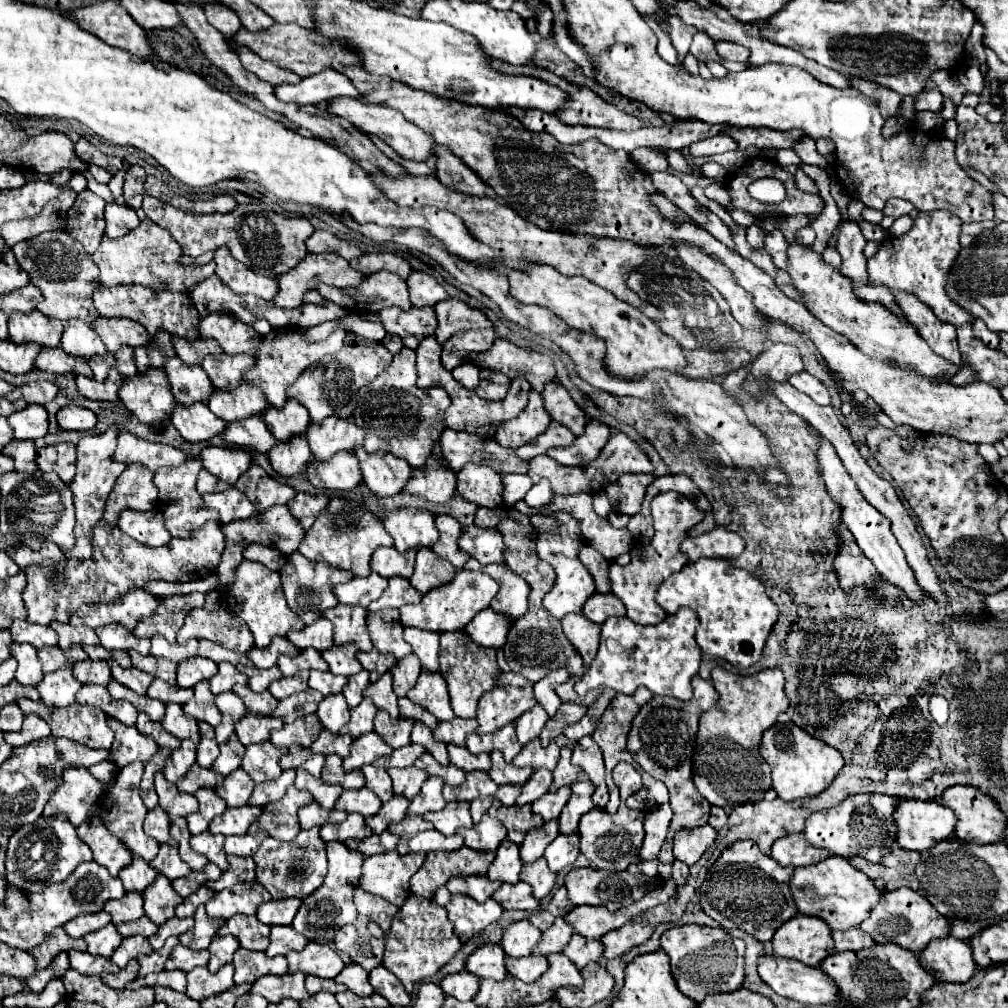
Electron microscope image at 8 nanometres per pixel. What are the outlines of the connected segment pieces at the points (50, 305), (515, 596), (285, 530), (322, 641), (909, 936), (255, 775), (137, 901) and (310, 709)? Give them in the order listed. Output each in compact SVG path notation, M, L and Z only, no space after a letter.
M44 232L44 236L34 236L24 244L16 244L12 248L18 264L30 274L30 282L36 284L44 296L40 302L40 312L48 318L56 320L82 320L86 324L94 324L98 312L92 304L92 288L88 288L88 280L96 278L96 264L92 256L84 252L82 244L76 244L66 232Z
M472 558L468 560L468 566L464 566L464 568L484 572L500 584L500 592L490 602L490 608L494 612L502 612L512 622L518 620L520 616L524 616L524 612L528 608L528 592L530 592L524 578L510 572L510 568L504 566L504 564L486 564L484 566L484 564L480 564L478 560L472 560Z
M286 506L268 508L266 512L258 512L248 519L223 524L222 532L226 538L226 548L224 548L224 554L222 554L220 564L216 568L218 588L230 588L234 584L234 570L242 562L242 552L246 550L246 546L264 544L264 546L272 546L272 548L280 550L284 556L288 556L294 550L298 550L300 542L304 540L304 530L300 528L300 524L296 524L296 520L292 520L292 514L288 512Z
M320 616L314 624L306 626L300 632L288 632L288 640L298 648L298 650L306 650L306 648L316 648L318 652L324 652L328 648L334 646L334 628L332 622L326 620L324 616Z
M900 888L896 892L882 894L880 904L876 908L872 908L870 918L864 920L862 930L868 932L878 944L894 942L902 948L908 948L908 950L920 954L932 940L940 940L950 934L950 922L932 904L928 904L928 900L924 900L924 896L920 896L914 890Z
M272 742L268 744L250 744L246 746L246 754L242 758L242 768L250 774L250 778L256 784L276 780L282 770L280 770L280 758L282 750L276 748Z
M130 892L120 900L110 900L108 904L104 904L104 910L112 916L114 926L122 922L134 922L144 916L142 896L136 896L136 892Z
M308 690L308 692L296 692L284 700L280 700L274 716L276 718L282 718L284 724L290 724L294 722L296 718L300 716L306 716L306 714L314 714L320 700L324 696L320 696L320 692L316 690Z

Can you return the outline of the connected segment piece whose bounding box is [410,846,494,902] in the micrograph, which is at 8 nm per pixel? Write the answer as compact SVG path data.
M462 846L456 852L428 852L426 862L410 880L410 892L418 902L434 900L434 894L454 876L486 876L492 852L472 852Z

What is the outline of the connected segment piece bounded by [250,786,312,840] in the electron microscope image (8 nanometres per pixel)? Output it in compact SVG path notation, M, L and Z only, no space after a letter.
M288 788L288 792L272 804L266 804L262 808L260 820L250 828L250 832L266 832L268 836L276 840L292 840L300 832L298 816L296 812L304 806L310 804L312 796L308 792L300 792L298 788Z

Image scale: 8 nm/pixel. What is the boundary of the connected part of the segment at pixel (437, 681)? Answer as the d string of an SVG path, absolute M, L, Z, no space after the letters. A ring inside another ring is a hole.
M422 670L416 686L408 692L408 698L414 704L420 704L428 712L432 712L438 720L452 720L454 712L448 698L448 688L440 672Z

